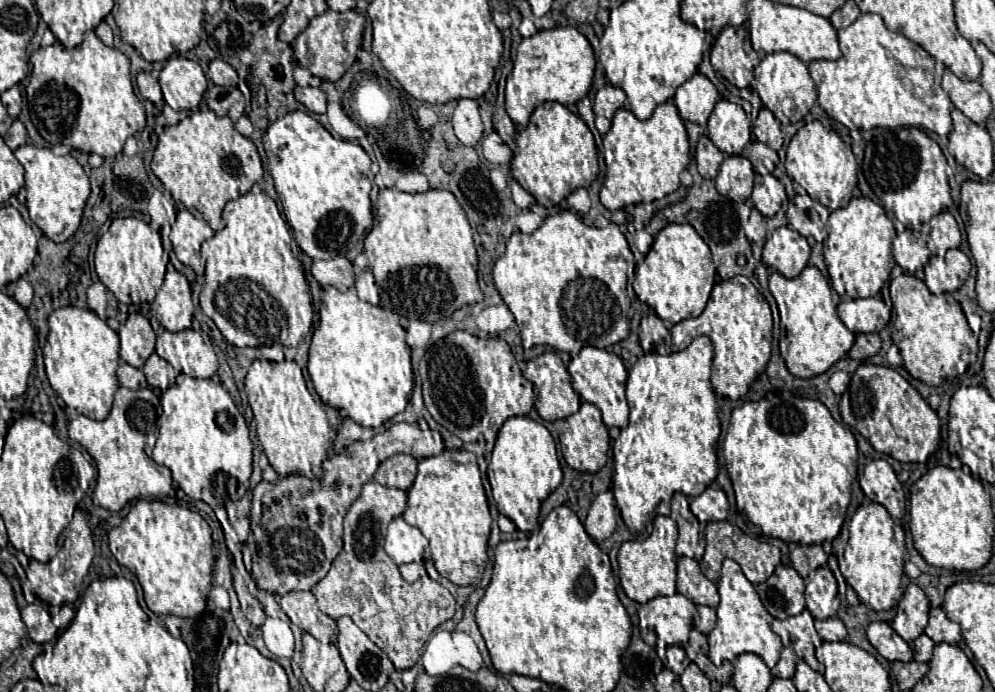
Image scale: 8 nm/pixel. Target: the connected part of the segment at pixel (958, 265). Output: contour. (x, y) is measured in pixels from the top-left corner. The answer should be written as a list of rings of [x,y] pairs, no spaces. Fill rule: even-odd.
[[[950,250],[946,252],[944,258],[932,256],[930,262],[924,268],[926,272],[926,286],[932,294],[942,294],[942,292],[954,292],[958,290],[970,272],[970,260],[964,252],[960,250]]]

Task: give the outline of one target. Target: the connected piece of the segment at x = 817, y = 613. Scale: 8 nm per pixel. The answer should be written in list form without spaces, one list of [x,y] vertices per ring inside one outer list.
[[[828,566],[816,568],[806,580],[806,608],[818,620],[832,618],[838,612],[838,586]]]

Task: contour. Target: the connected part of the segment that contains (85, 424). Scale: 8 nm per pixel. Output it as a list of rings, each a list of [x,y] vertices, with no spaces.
[[[120,388],[116,392],[114,398],[114,406],[112,412],[102,420],[90,420],[86,416],[78,416],[69,422],[68,436],[76,442],[80,442],[88,454],[94,458],[96,468],[98,468],[98,484],[94,488],[94,502],[106,510],[122,510],[122,506],[126,506],[130,500],[136,498],[146,498],[146,500],[154,500],[160,496],[168,496],[172,492],[172,474],[166,466],[156,464],[150,458],[150,450],[156,442],[156,418],[162,412],[160,406],[160,398],[150,390],[130,390],[130,388]]]

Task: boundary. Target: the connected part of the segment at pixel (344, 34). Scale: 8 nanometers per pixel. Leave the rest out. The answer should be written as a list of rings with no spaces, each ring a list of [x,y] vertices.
[[[326,10],[324,14],[310,20],[308,28],[294,40],[294,56],[302,68],[306,68],[312,76],[318,76],[320,80],[336,82],[340,80],[348,68],[356,60],[356,52],[362,42],[362,32],[366,26],[366,18],[354,10],[348,12],[334,12]]]

